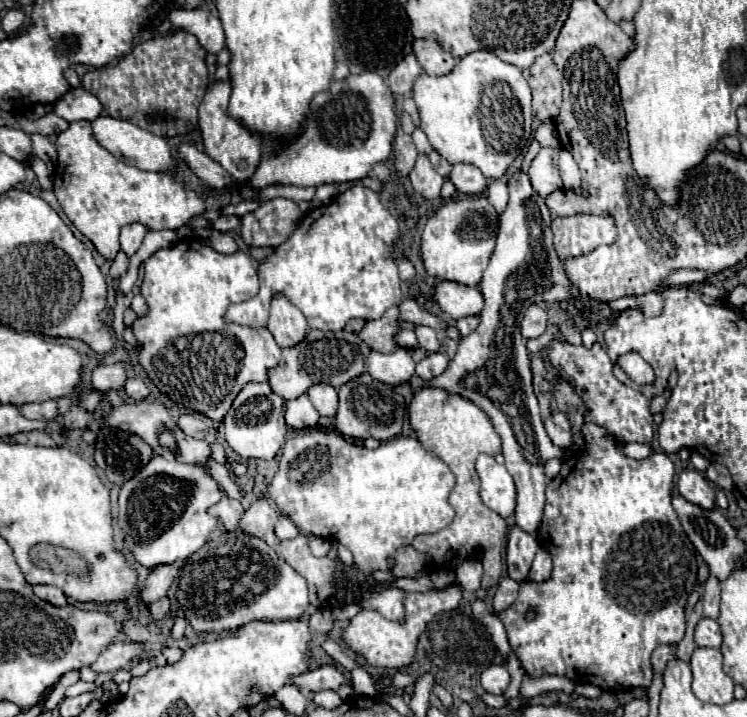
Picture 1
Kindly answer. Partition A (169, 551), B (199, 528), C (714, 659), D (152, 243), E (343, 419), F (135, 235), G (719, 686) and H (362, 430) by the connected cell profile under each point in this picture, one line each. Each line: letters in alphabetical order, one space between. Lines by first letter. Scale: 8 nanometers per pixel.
A B
C G
D
E H
F

